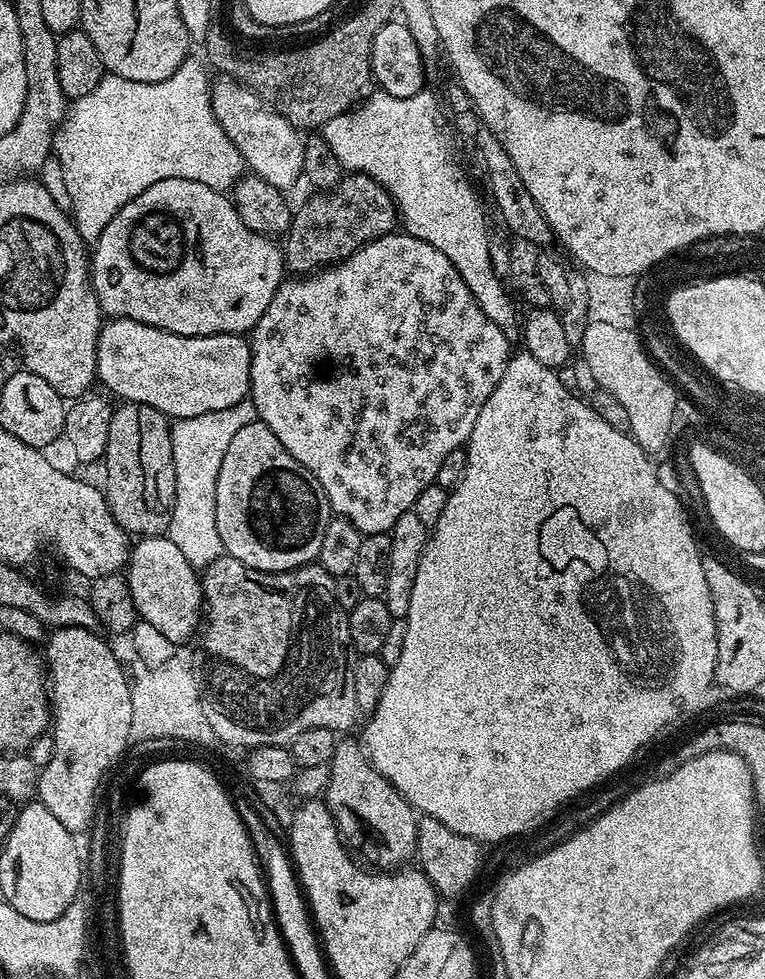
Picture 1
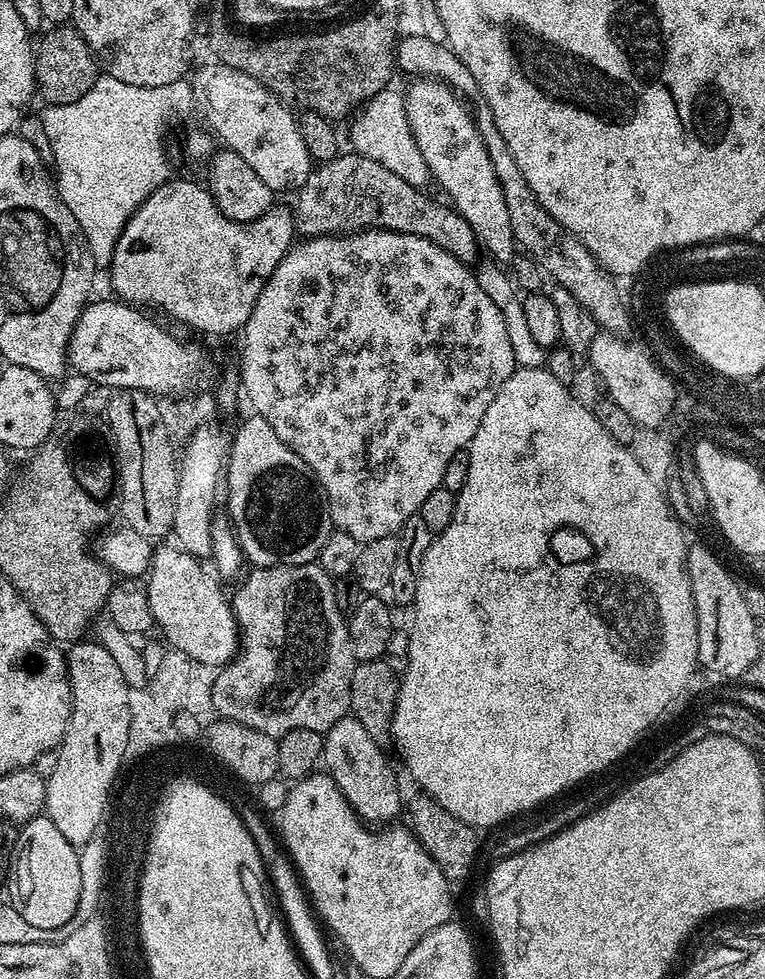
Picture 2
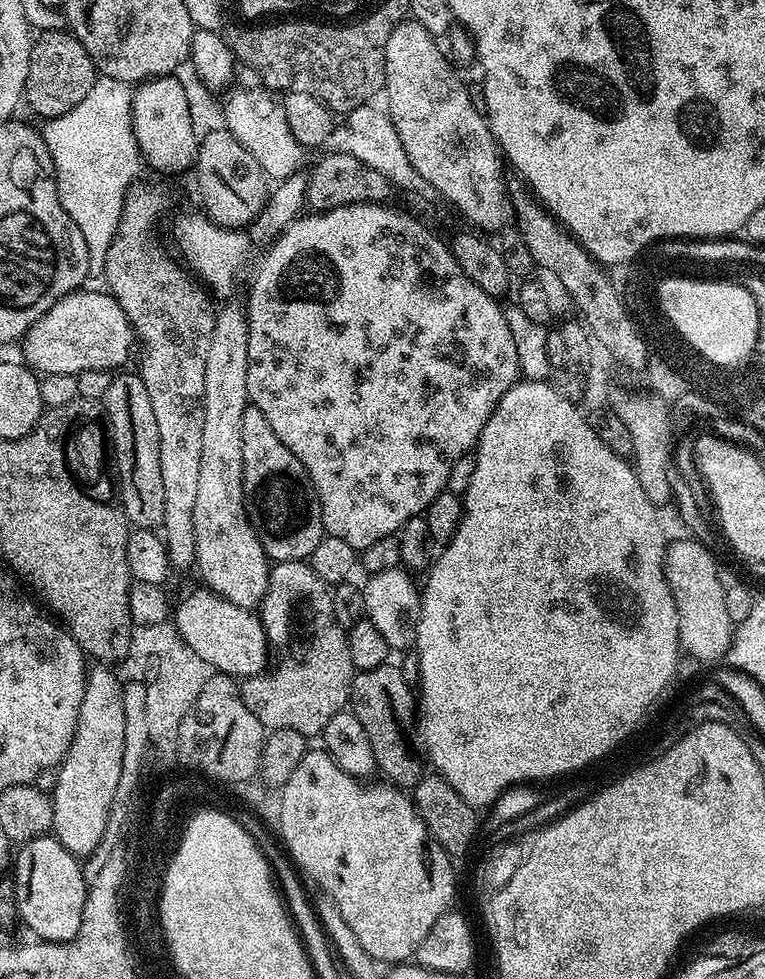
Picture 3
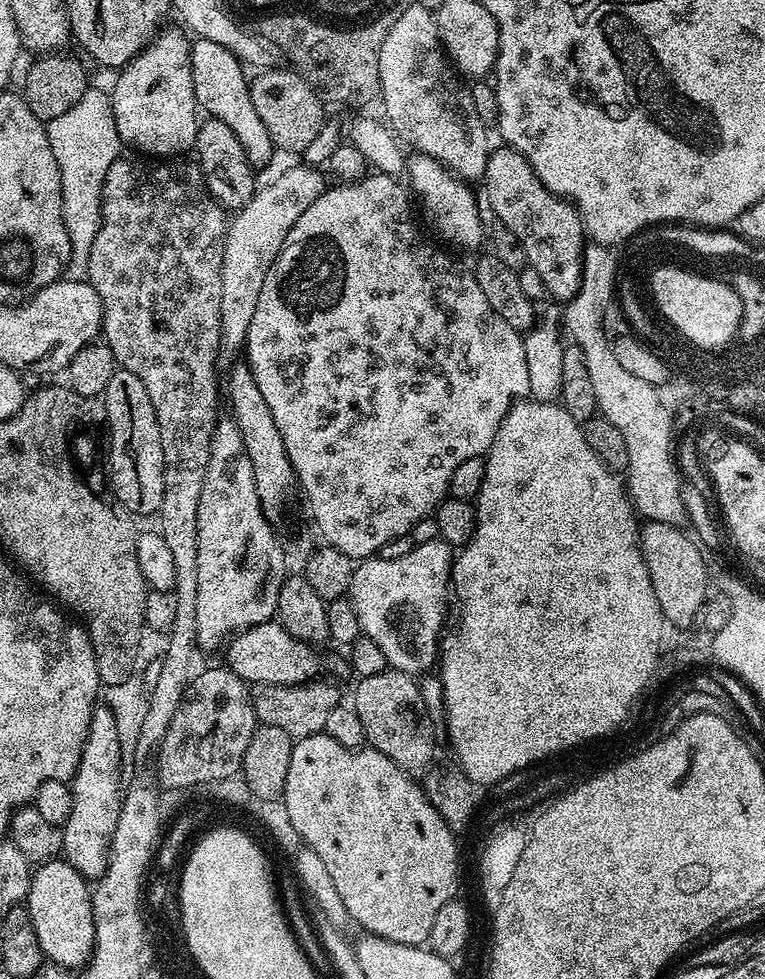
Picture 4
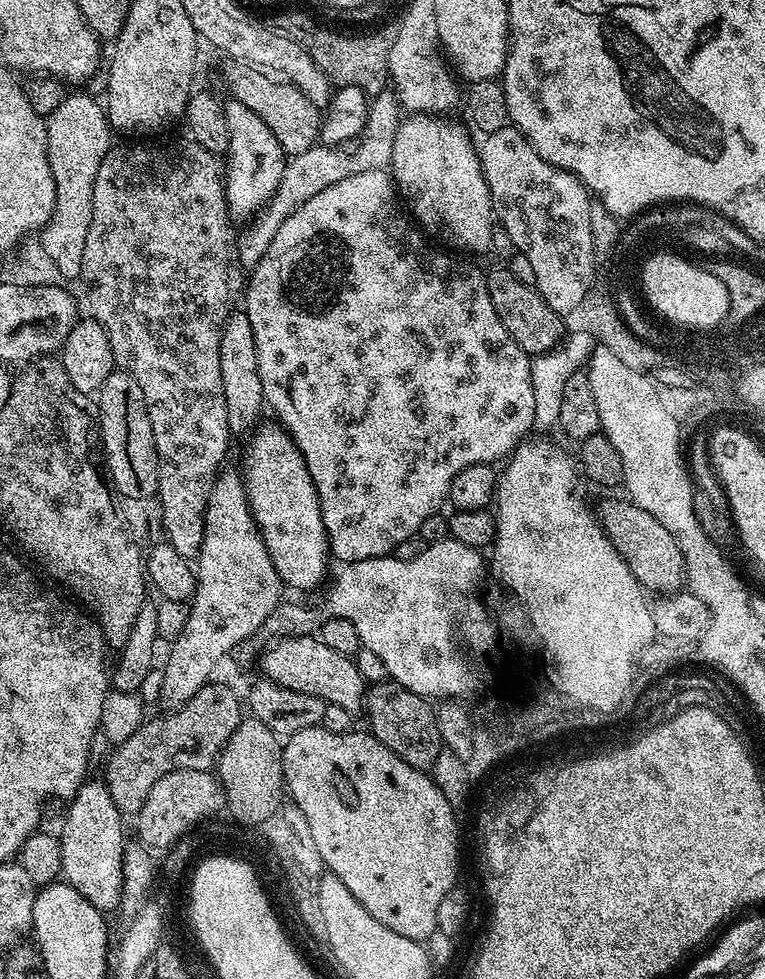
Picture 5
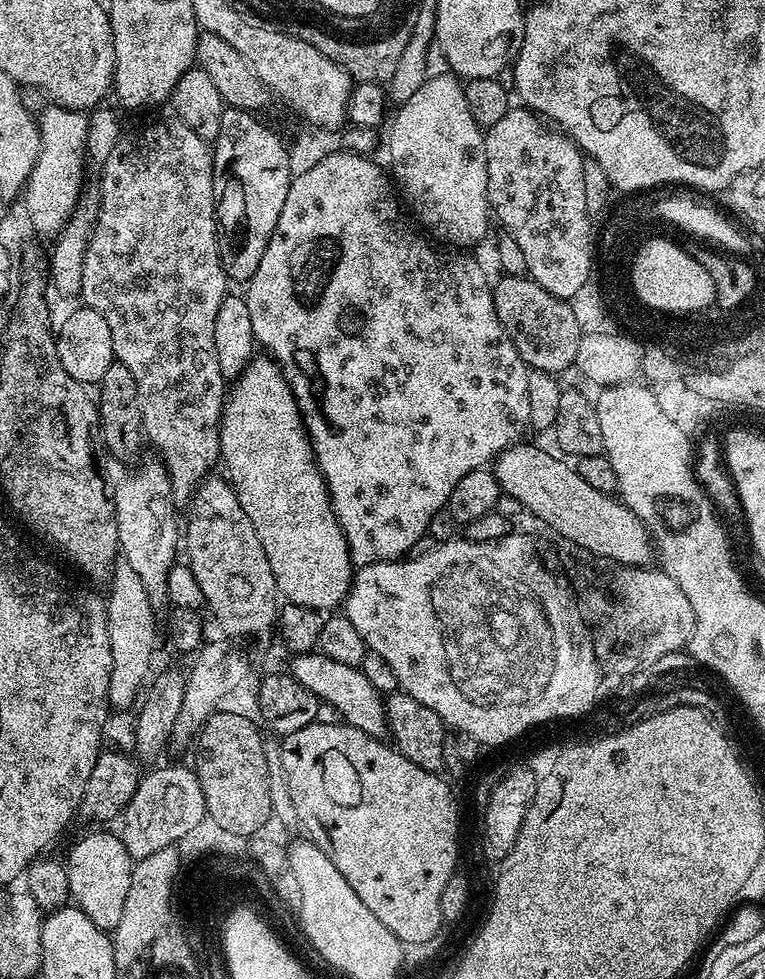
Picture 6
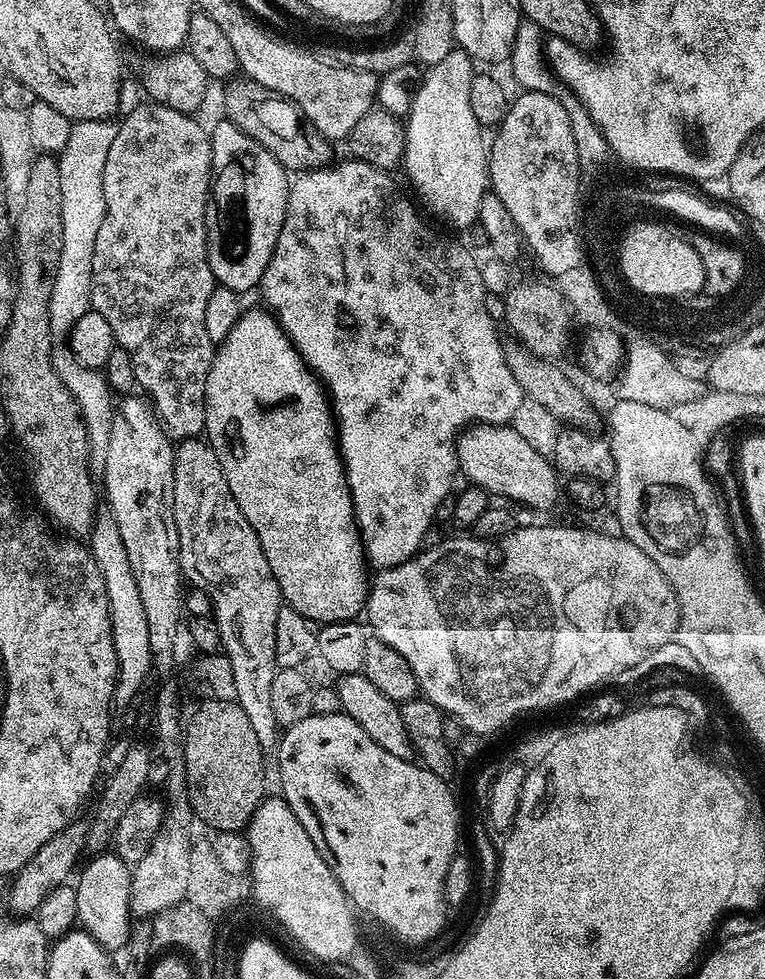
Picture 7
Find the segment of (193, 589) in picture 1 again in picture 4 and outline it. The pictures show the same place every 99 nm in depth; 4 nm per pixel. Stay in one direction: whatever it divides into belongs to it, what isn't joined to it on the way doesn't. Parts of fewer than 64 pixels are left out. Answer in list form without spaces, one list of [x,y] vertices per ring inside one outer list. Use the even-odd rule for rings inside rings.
[[[279,622],[259,624],[253,628],[247,628],[245,632],[238,632],[226,644],[226,649],[228,648],[227,667],[232,669],[239,680],[243,680],[252,686],[255,686],[255,684],[260,684],[259,686],[307,684],[308,681],[317,679],[321,675],[320,656],[306,641],[299,640],[296,636],[299,635],[293,634]]]

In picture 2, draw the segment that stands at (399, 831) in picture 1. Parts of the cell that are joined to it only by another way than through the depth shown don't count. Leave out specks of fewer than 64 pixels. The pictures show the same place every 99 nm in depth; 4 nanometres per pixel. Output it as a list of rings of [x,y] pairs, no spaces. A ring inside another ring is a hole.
[[[351,714],[334,722],[334,726],[330,726],[323,733],[323,738],[323,767],[338,786],[338,790],[342,790],[346,802],[350,802],[356,815],[369,826],[391,825],[395,821],[392,819],[402,812],[400,780],[384,753],[385,749],[378,742],[374,742],[374,738],[370,738],[366,726],[362,726],[362,722],[358,722],[358,718]]]

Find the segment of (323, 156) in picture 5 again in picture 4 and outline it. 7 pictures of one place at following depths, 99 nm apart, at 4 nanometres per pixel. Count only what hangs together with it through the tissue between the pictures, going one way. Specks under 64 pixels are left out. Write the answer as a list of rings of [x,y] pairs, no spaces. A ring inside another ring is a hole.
[[[298,162],[293,168],[286,169],[281,176],[274,177],[265,188],[263,186],[257,187],[250,200],[235,209],[233,216],[236,217],[233,220],[231,217],[227,221],[224,249],[220,255],[222,303],[218,305],[220,311],[220,351],[225,361],[227,359],[228,362],[235,361],[239,357],[236,355],[239,352],[241,355],[242,349],[247,345],[250,321],[253,320],[254,309],[258,306],[258,294],[262,294],[262,282],[266,282],[266,274],[270,270],[274,258],[278,258],[278,254],[283,250],[294,222],[298,222],[298,218],[302,218],[302,214],[306,214],[307,208],[324,192],[326,181],[324,181],[323,175],[325,176],[325,173],[319,167],[311,167],[304,162]]]

